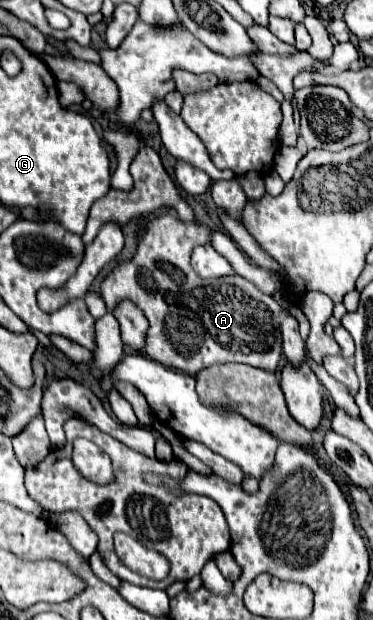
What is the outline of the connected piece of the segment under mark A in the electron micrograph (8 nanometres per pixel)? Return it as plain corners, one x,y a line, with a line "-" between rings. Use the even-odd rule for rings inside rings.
171,214
151,218
133,258
113,268
101,284
107,310
113,312
115,302
131,300
149,320
145,340
147,358
189,376
217,362
241,362
275,372
281,360
279,324
283,308
245,278
223,276
217,278
217,284
199,278
189,258
193,248
201,244
211,244
207,226
185,226
-
161,326
169,340
161,340

